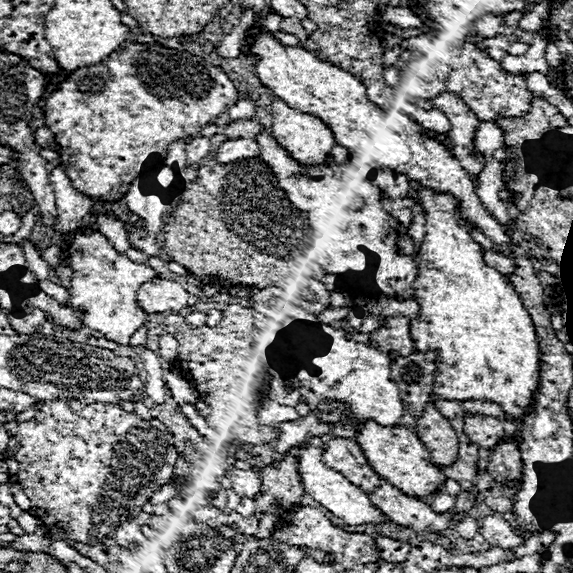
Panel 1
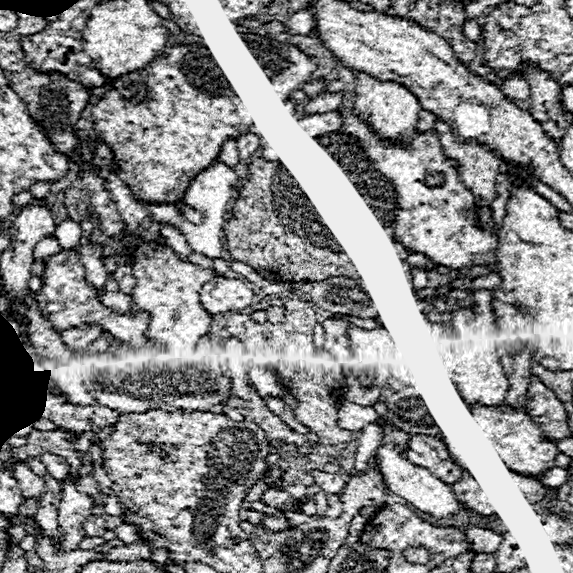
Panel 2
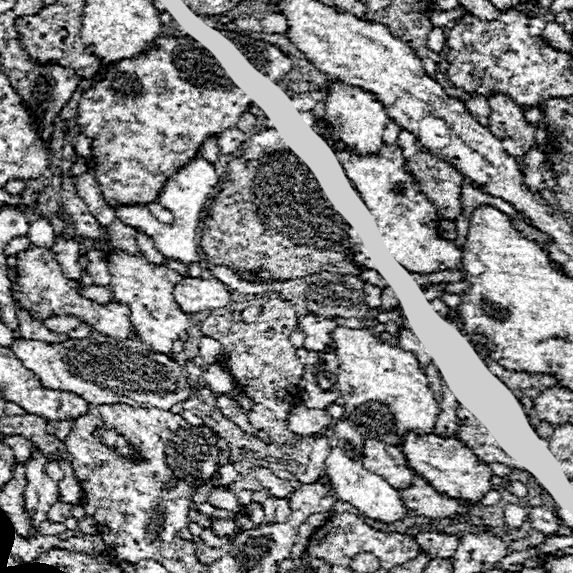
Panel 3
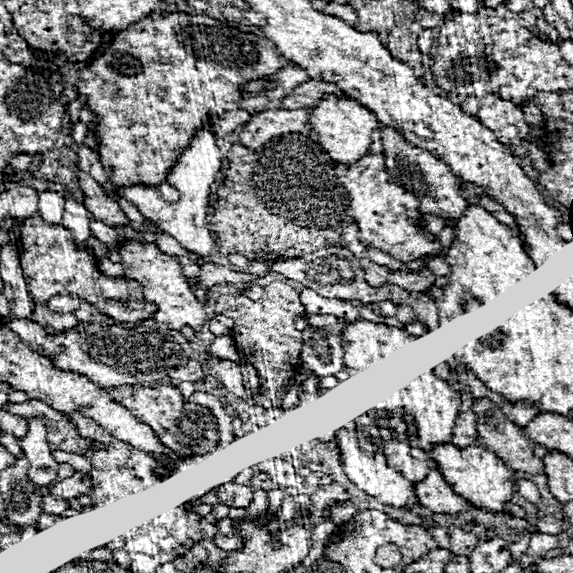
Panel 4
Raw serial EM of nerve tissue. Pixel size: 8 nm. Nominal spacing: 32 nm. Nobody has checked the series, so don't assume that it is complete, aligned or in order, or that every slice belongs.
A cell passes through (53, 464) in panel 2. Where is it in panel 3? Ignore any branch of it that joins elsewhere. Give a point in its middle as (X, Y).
(23, 450)

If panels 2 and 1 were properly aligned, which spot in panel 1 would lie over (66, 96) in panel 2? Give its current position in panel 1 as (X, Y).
(23, 83)

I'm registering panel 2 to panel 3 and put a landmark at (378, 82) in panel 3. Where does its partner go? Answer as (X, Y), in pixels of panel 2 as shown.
(410, 76)

